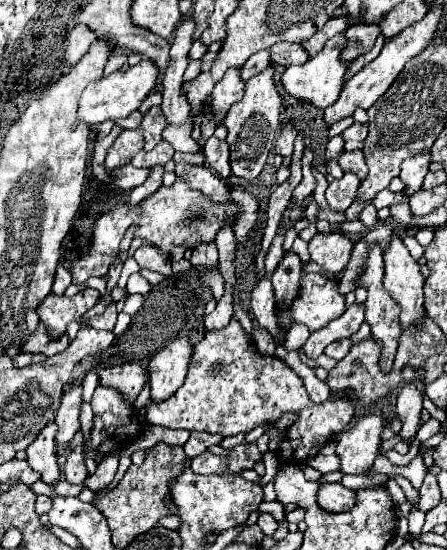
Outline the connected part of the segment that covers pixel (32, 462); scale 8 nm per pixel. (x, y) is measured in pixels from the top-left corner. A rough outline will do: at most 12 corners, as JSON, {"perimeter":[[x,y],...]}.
{"perimeter":[[49,422],[27,446],[29,466],[47,484],[59,480],[57,424]]}

